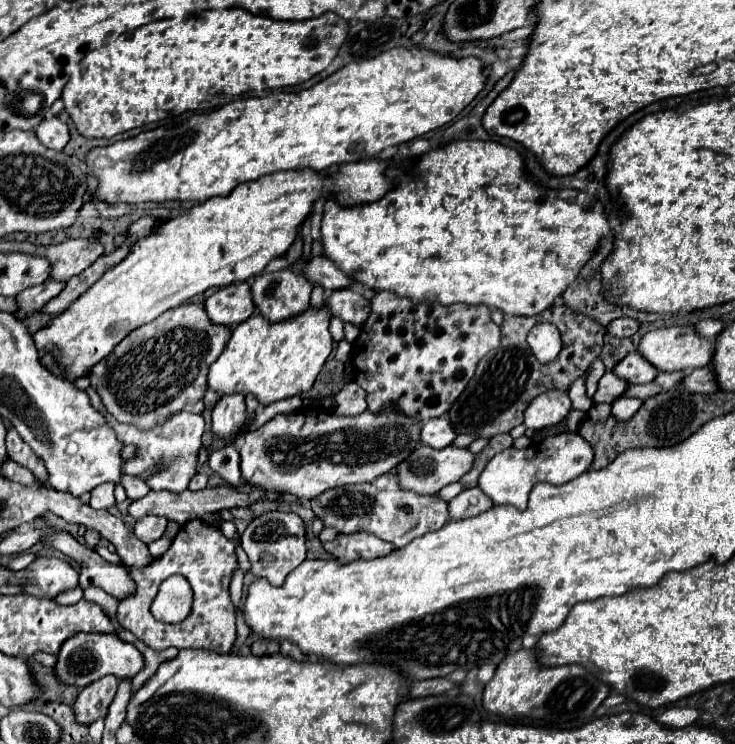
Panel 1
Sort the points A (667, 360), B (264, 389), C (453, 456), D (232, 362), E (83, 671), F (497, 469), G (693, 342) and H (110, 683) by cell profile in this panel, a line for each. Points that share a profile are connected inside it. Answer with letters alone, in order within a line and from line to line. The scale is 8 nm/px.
A G
B D
C
E
F
H

